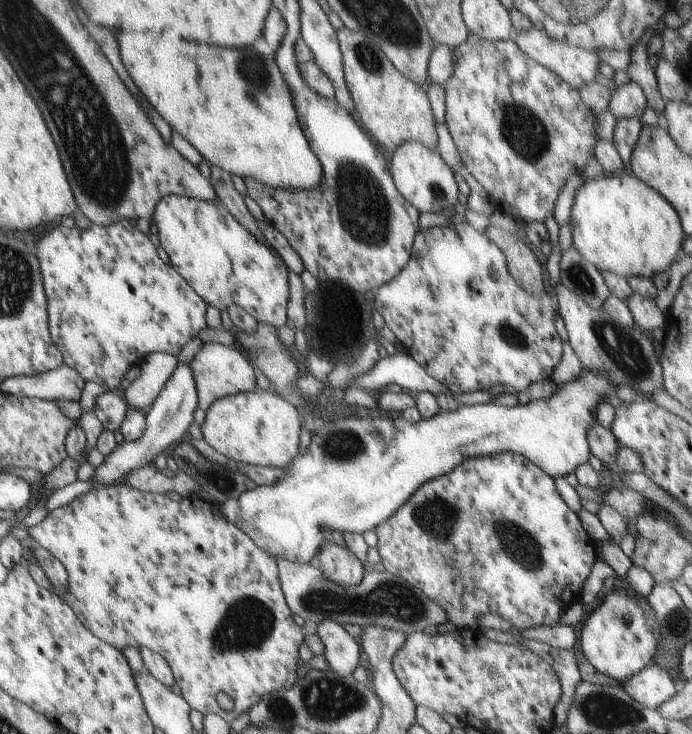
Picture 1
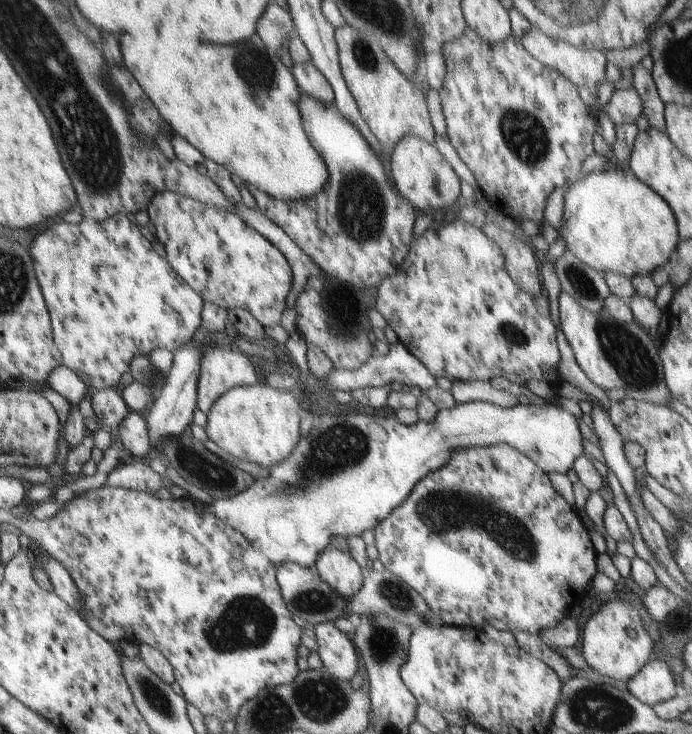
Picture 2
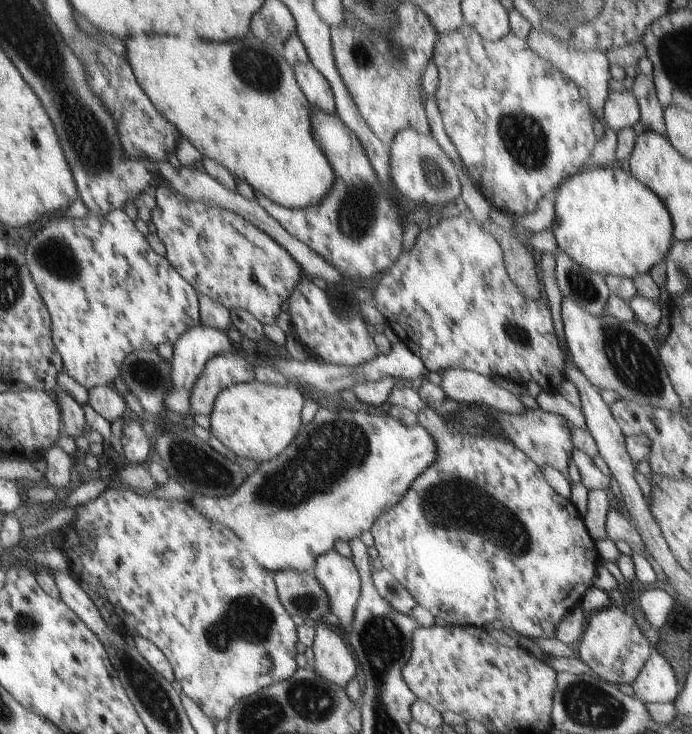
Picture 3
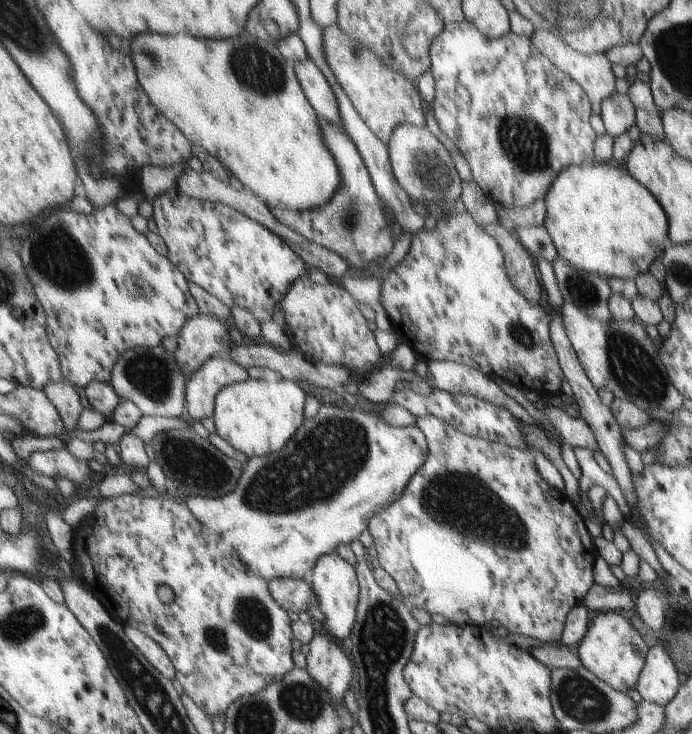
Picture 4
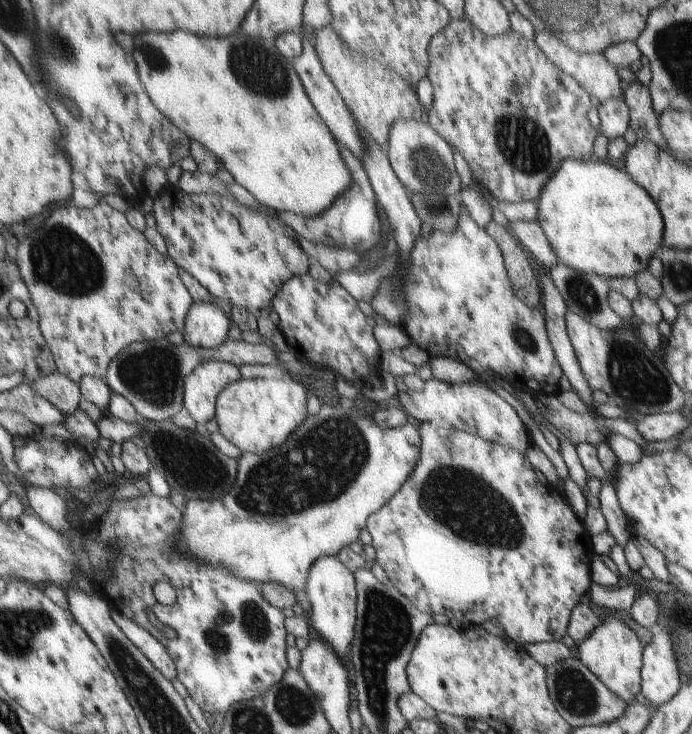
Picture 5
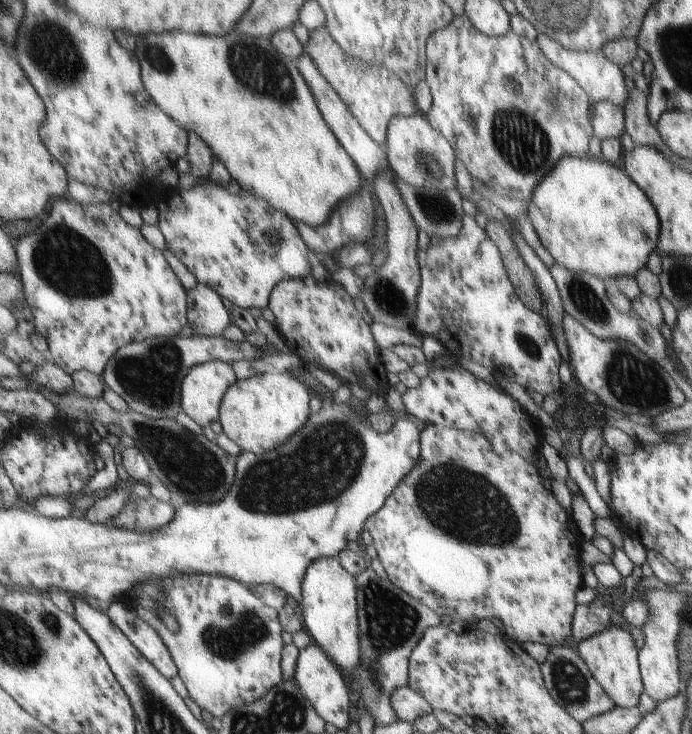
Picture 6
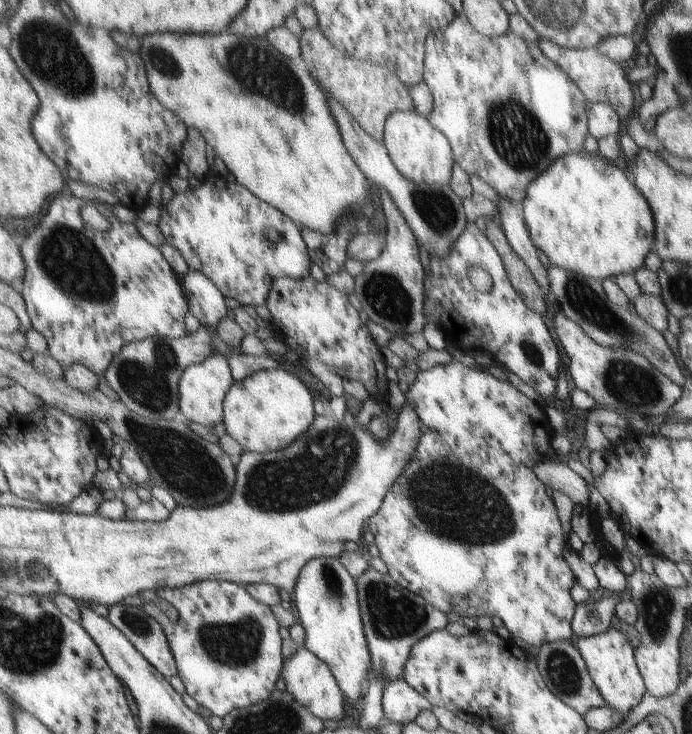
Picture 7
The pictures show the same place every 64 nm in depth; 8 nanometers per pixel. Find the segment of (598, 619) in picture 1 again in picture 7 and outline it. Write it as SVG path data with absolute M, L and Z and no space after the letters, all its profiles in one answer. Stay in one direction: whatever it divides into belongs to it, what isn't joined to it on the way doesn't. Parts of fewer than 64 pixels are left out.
M609 628L602 634L589 637L579 637L577 641L581 657L598 692L602 694L606 707L614 708L622 714L629 713L644 696L645 680L640 676L638 662L634 662L634 650L630 648L626 636L614 628Z

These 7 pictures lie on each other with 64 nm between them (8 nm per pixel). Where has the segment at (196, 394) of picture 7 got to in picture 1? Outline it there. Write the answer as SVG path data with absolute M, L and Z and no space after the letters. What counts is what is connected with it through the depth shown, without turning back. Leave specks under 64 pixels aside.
M216 342L203 344L191 362L192 370L195 373L196 386L198 387L199 407L206 412L219 398L239 392L254 392L258 386L256 385L256 374L254 374L252 365L242 352L238 352L238 350L232 352L230 345L225 346Z

